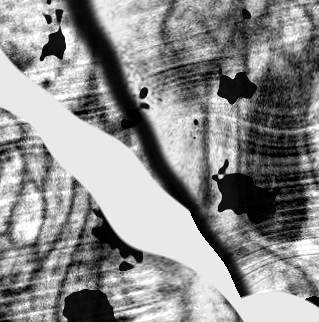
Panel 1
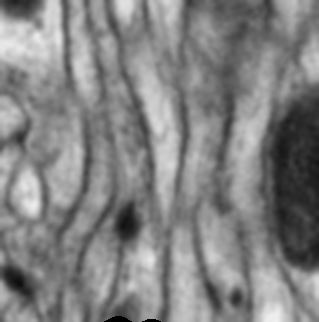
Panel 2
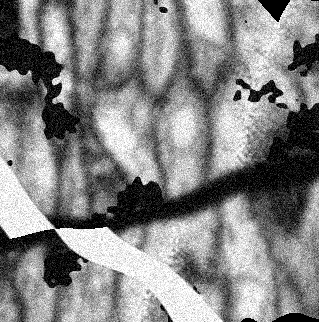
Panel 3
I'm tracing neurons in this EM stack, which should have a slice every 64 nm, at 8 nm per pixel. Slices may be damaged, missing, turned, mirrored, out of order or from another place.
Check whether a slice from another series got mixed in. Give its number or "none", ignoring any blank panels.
none

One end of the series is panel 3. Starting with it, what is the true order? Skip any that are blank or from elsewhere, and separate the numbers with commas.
3, 2, 1

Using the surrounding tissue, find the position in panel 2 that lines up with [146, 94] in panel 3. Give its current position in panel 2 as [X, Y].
[159, 32]

